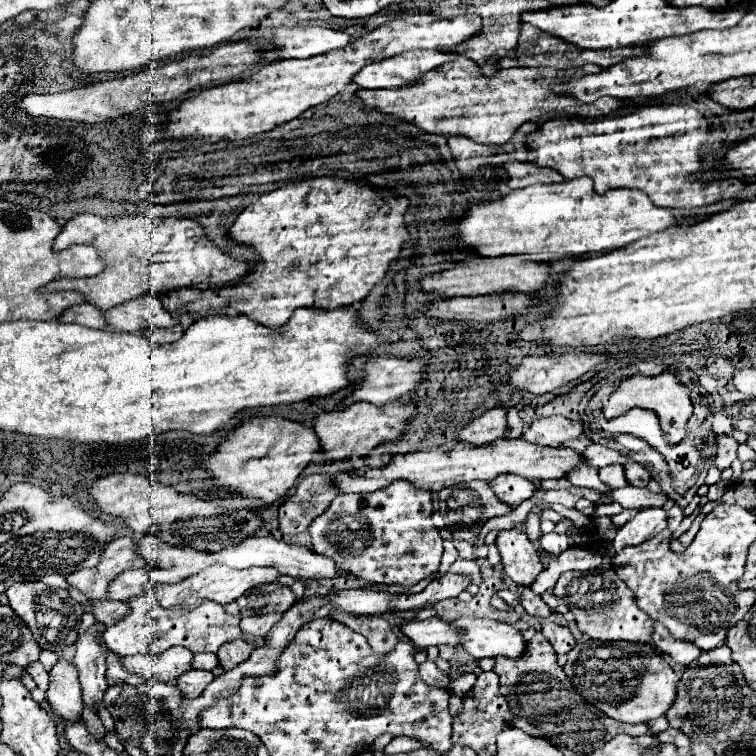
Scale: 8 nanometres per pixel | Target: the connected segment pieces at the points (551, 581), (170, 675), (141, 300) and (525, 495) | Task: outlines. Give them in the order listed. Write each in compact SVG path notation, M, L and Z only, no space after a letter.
M568 549L560 557L550 557L545 572L530 586L531 590L542 595L546 590L554 587L560 575L566 571L596 571L602 567L602 557L598 551L592 549Z
M172 647L158 655L128 655L120 657L120 665L144 679L152 681L174 681L190 669L192 653L182 647Z
M138 297L104 313L108 329L136 333L148 327L174 327L178 321L162 307L160 297Z
M500 475L494 481L490 481L492 491L496 493L496 497L510 505L510 507L518 507L522 501L530 499L534 495L534 485L532 481L524 479L524 477L512 477L512 475Z

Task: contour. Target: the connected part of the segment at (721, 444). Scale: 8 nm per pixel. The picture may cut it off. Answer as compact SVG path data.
M720 435L716 439L716 445L718 445L718 453L716 453L716 459L714 459L714 465L724 471L730 467L730 463L736 459L736 449L738 449L738 441L734 437L728 437L728 435Z

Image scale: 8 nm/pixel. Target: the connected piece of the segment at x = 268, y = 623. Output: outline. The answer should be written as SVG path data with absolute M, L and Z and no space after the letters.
M264 613L264 615L252 615L252 617L244 617L242 619L242 629L244 633L256 635L256 637L264 637L274 623L278 623L282 619L282 613Z

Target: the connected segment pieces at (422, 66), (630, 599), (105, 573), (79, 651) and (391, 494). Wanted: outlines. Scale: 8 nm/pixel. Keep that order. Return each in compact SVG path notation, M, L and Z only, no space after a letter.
M414 49L390 59L382 59L360 69L352 81L364 89L404 89L412 77L420 77L428 69L436 69L448 61L444 51L426 51Z
M619 580L616 582L616 590L617 599L614 600L612 605L600 605L600 607L596 607L596 611L578 609L578 607L572 607L572 609L570 609L570 611L574 613L574 617L576 617L578 629L580 629L582 633L586 633L588 637L598 639L598 641L652 643L652 633L654 633L654 627L652 627L652 625L654 625L654 621L652 621L646 613L642 613L642 611L638 609L638 605L634 600L634 592L631 591L623 581Z
M120 537L110 541L102 549L100 563L94 569L74 571L66 579L74 589L82 591L88 599L100 601L108 597L108 585L116 575L120 575L126 569L140 567L144 567L144 559L140 557L140 553L134 551L134 539Z
M96 631L80 633L80 637L76 641L76 655L74 655L72 663L78 669L86 707L90 707L94 713L98 713L98 705L104 699L108 681L106 681L106 653L100 645L100 637Z
M394 481L388 489L380 489L376 493L340 493L328 511L308 527L312 535L312 551L318 555L332 557L336 567L348 575L368 581L370 585L404 585L412 587L418 581L430 577L438 571L440 559L444 553L442 535L432 523L432 491L416 489L410 481Z

